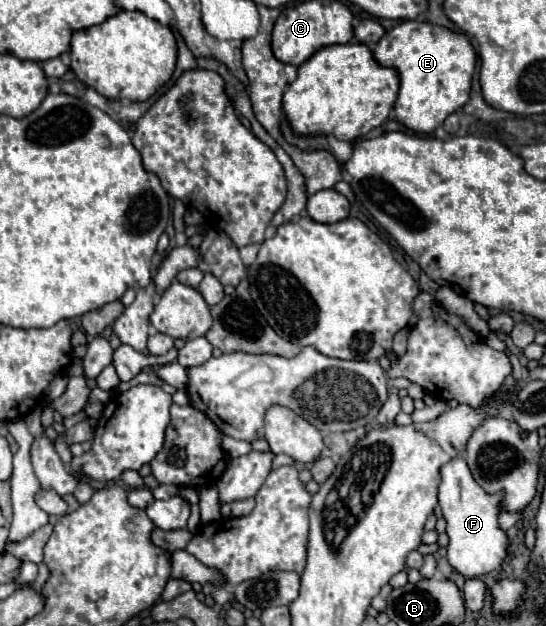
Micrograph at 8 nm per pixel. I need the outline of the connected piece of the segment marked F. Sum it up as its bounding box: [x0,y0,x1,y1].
[438,458,508,578]

